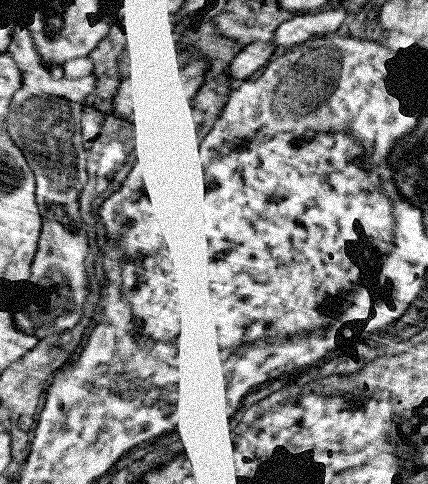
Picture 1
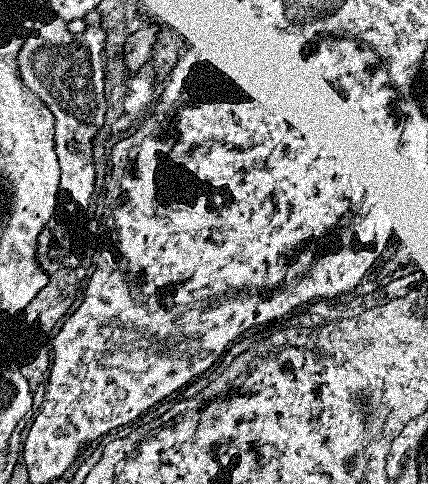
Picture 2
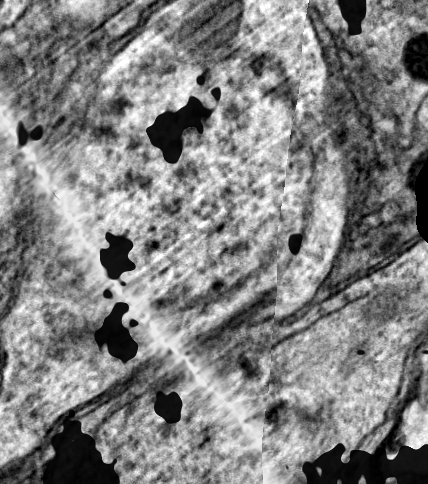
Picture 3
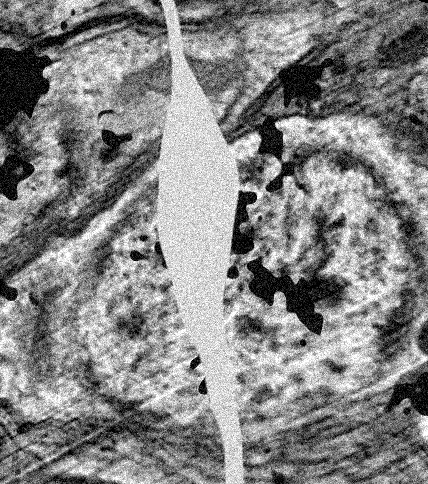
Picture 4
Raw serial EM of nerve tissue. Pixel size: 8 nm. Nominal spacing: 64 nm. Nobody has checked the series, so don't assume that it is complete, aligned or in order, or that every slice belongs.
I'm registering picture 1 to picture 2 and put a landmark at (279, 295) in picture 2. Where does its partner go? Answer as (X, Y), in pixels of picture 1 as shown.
(311, 348)

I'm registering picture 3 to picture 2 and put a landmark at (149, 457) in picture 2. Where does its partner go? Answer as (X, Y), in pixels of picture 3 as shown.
(112, 435)

